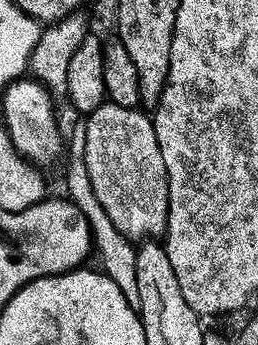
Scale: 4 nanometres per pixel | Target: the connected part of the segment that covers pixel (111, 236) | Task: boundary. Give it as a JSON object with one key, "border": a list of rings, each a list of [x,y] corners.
{"border":[[[74,149],[74,152],[71,153],[70,164],[66,167],[66,191],[65,194],[70,202],[82,210],[90,226],[92,247],[96,255],[98,251],[98,259],[102,262],[101,270],[109,279],[116,281],[120,293],[124,293],[124,301],[128,301],[128,305],[132,305],[134,311],[140,312],[140,289],[136,289],[135,244],[131,240],[125,239],[120,233],[120,229],[116,229],[116,225],[112,225],[108,213],[104,213],[104,209],[100,209],[100,201],[96,201],[96,193],[92,193],[92,181],[88,181],[88,169],[84,165],[84,157],[81,150],[78,149]]]}

